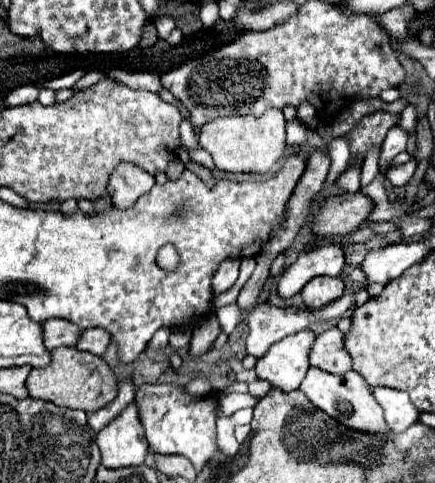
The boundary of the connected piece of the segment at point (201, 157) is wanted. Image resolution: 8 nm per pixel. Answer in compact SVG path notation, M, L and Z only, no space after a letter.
M196 147L196 149L190 149L188 151L188 155L190 155L190 159L192 161L196 161L196 163L202 163L202 165L206 165L208 169L212 169L214 167L214 163L212 163L212 157L202 149L202 147Z

